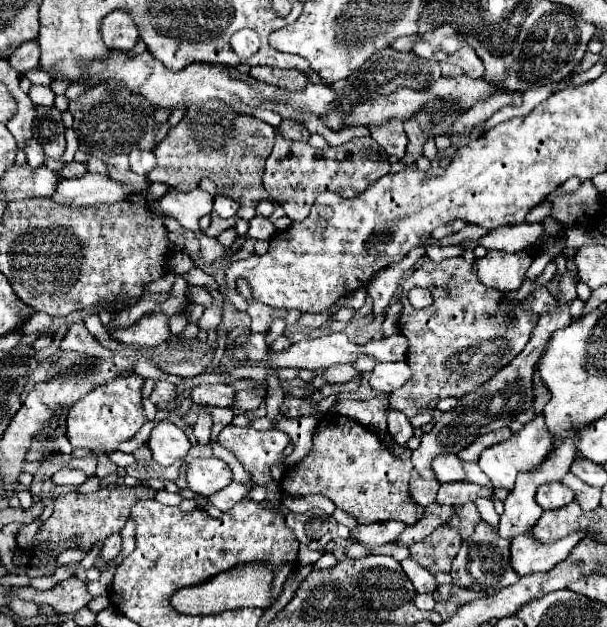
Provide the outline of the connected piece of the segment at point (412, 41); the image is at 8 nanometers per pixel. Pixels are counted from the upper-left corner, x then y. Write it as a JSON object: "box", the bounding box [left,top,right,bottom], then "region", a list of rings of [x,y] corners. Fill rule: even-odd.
{"box":[393,34,421,52],"region":[[[415,34],[415,36],[405,36],[405,38],[399,38],[399,40],[395,40],[393,48],[395,48],[397,52],[411,52],[411,48],[417,44],[417,40],[419,40],[419,38],[421,38],[419,34]]]}

